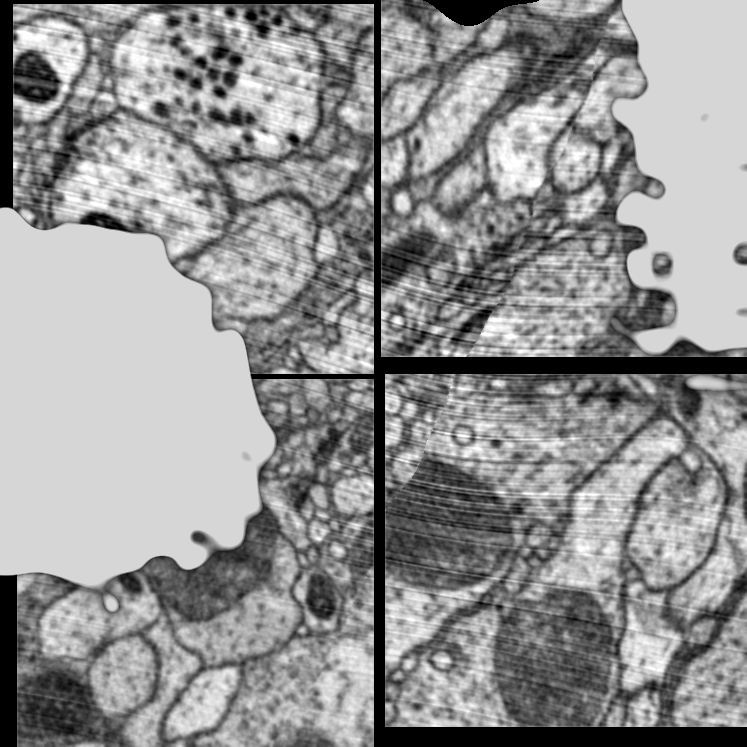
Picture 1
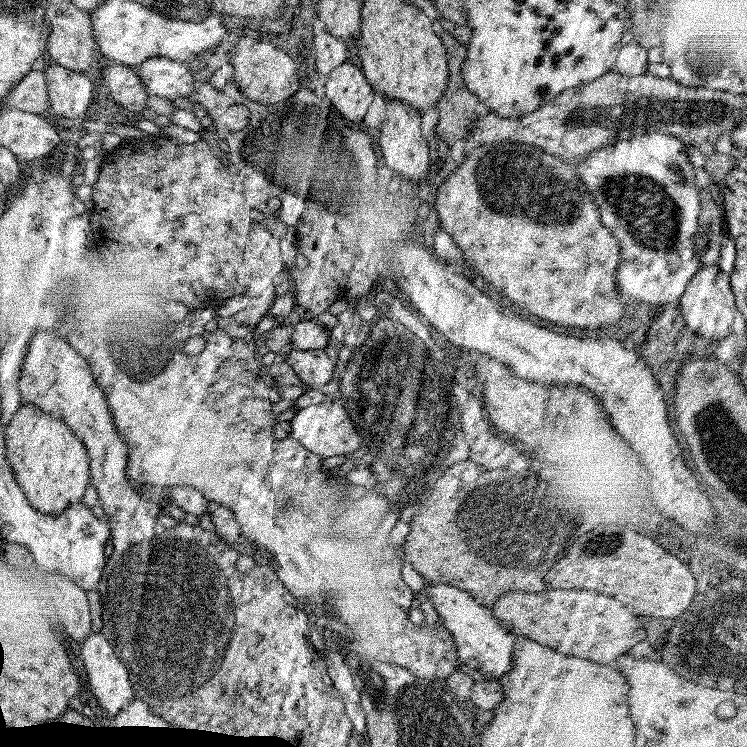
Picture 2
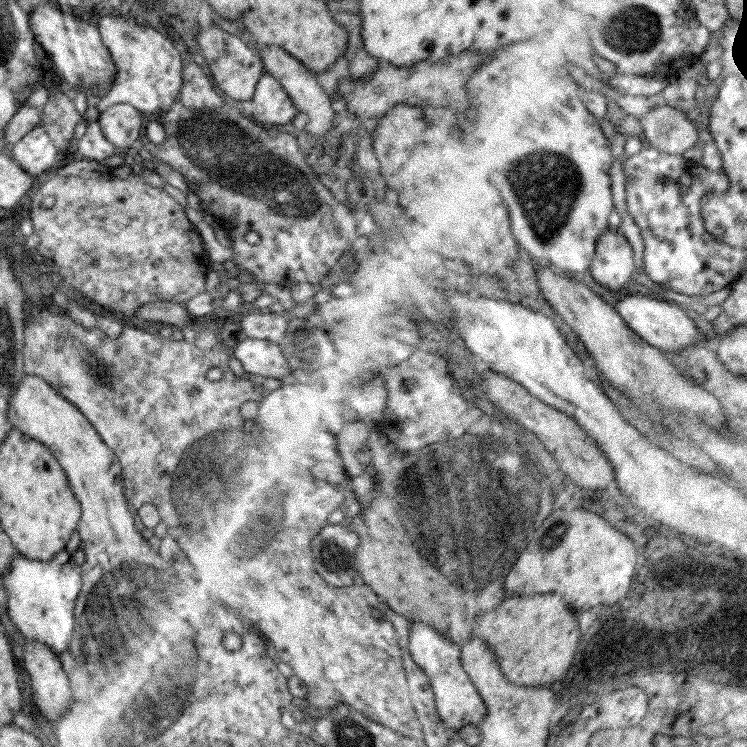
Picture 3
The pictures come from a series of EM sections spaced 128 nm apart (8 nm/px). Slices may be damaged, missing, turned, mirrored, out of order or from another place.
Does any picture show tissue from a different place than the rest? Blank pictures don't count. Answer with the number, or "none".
none

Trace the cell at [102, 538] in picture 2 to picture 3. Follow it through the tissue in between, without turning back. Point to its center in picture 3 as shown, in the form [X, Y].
[42, 594]

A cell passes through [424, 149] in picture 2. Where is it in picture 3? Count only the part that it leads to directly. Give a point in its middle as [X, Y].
[303, 90]

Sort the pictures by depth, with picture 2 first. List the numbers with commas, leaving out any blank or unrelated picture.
2, 3, 1

